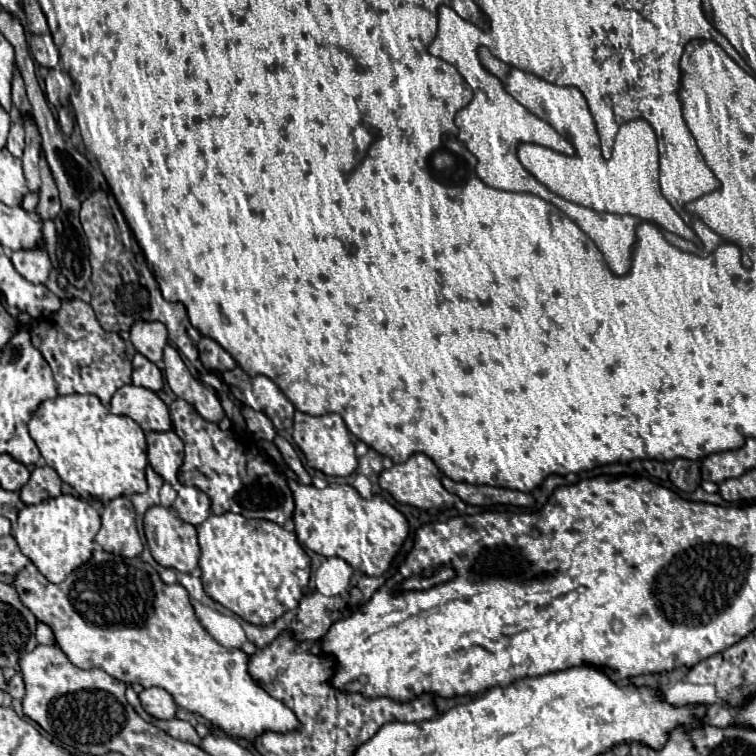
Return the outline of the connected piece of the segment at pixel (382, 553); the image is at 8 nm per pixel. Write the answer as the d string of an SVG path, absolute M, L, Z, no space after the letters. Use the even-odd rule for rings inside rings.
M290 481L290 489L296 501L292 519L296 525L296 537L302 545L322 553L324 557L336 555L370 577L380 577L390 569L394 557L410 533L410 527L406 517L386 499L380 495L362 499L350 485L316 489L314 485Z

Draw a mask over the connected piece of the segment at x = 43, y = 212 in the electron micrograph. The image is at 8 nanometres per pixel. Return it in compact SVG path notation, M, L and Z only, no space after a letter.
M44 153L40 155L40 175L42 175L42 187L40 187L40 203L36 207L36 213L42 219L54 219L60 211L60 201L58 201L58 187L54 183L52 171L44 159Z

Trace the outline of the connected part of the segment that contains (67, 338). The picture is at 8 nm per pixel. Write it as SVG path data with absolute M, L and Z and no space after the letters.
M72 299L62 301L60 311L36 319L30 327L30 337L34 347L52 367L54 379L58 383L58 395L70 393L90 393L96 395L104 407L110 407L112 395L132 383L132 357L136 353L130 341L124 341L118 333L104 331L96 321L90 305Z

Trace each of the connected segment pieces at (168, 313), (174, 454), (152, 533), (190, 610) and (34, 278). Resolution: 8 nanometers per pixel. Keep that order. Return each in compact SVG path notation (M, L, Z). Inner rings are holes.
M164 299L162 319L160 321L168 327L168 339L170 339L170 343L182 355L186 355L190 361L196 361L198 359L196 341L200 339L200 333L190 325L184 305L182 303L170 303L170 301Z
M166 431L166 433L148 433L146 435L148 441L148 461L150 467L154 471L158 471L158 475L162 475L162 479L170 485L178 483L178 473L180 467L184 463L184 443L180 441L180 437L174 431Z
M162 505L150 507L150 511L144 517L144 533L146 533L146 541L148 541L152 557L162 567L172 567L172 569L176 569L180 573L192 573L198 567L200 547L198 547L196 527L182 521L174 509L162 507Z
M96 545L92 559L74 569L62 583L50 583L34 567L34 563L28 563L16 575L14 587L22 603L36 615L38 621L46 623L54 631L56 645L80 669L102 669L124 683L140 683L146 689L162 687L180 707L208 719L228 737L254 741L258 735L268 731L286 733L300 727L298 717L284 703L254 683L252 675L248 673L248 655L242 649L222 647L220 643L214 643L206 631L202 631L202 623L198 623L194 607L190 607L188 591L178 583L166 585L154 567L144 563L140 557L126 559Z
M30 249L30 251L14 251L10 255L14 269L30 283L34 285L42 285L50 271L52 271L52 263L48 259L48 253L44 249Z

